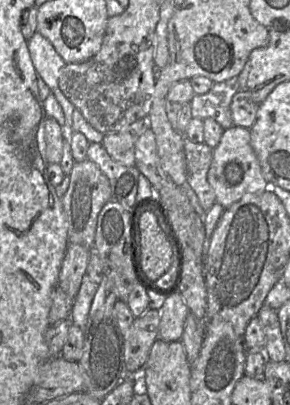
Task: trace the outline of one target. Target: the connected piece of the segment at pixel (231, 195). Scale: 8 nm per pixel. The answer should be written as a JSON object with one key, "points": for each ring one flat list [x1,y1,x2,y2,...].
{"points":[[232,126,224,130,219,144,213,150,212,163,207,177,215,193,216,202,224,209,248,194,262,193,266,190,268,182,262,174,258,158,251,146,249,129]]}

